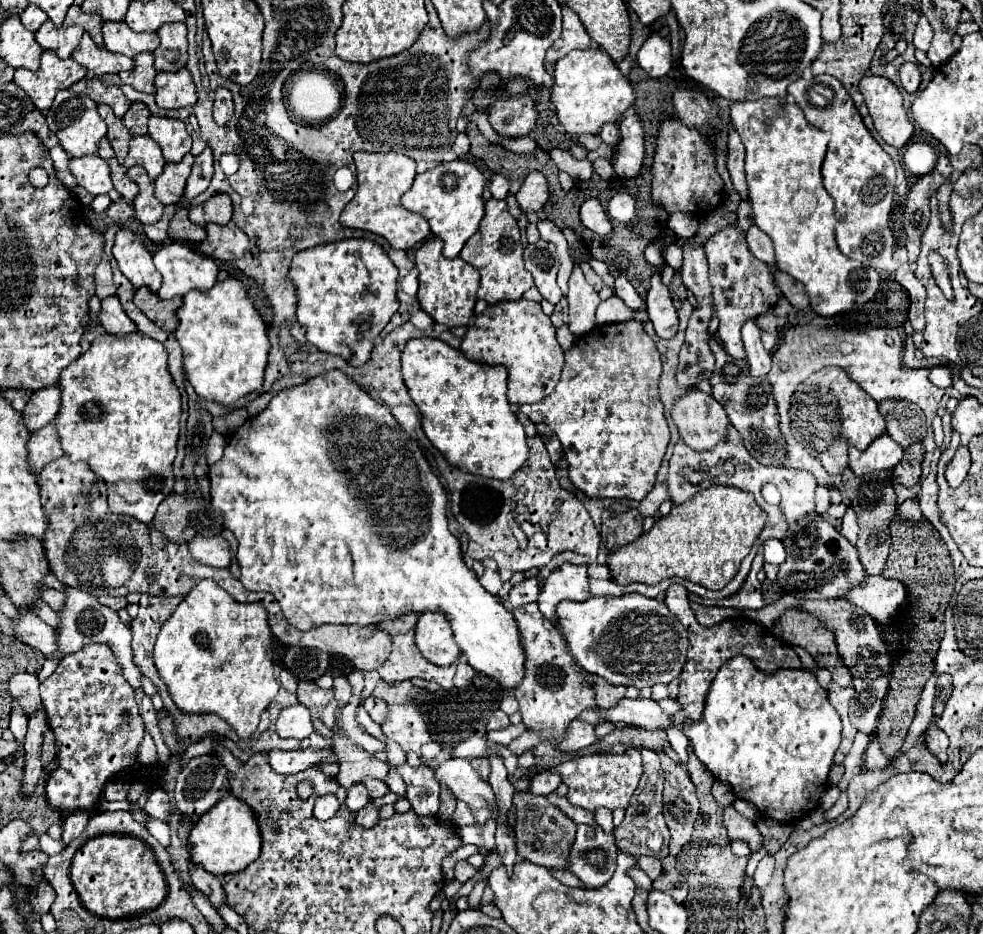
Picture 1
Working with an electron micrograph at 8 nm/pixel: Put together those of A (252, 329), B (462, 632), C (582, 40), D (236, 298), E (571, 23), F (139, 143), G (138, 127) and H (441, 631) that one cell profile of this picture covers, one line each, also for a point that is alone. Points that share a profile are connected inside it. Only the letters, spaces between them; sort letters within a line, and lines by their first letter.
A D
B
C E
F
G
H

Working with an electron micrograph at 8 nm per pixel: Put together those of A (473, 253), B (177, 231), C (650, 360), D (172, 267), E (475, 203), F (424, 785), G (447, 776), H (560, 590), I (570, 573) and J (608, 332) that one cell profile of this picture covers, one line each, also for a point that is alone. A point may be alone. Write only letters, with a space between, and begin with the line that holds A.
A
B
C J
D
E
F
G
H I

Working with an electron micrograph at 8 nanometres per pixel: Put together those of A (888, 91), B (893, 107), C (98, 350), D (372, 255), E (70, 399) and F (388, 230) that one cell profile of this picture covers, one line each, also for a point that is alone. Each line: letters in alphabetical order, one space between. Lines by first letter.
A B
C E
D
F

